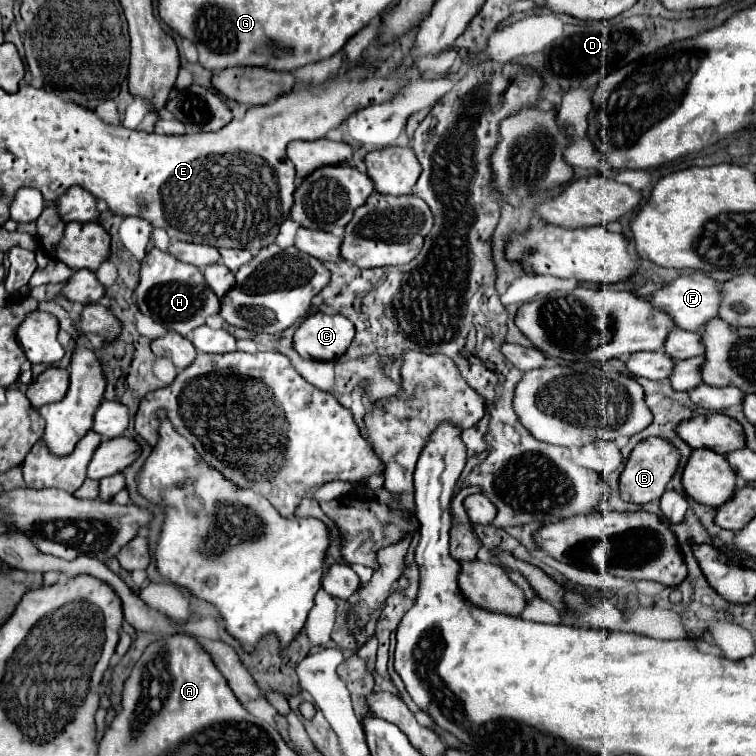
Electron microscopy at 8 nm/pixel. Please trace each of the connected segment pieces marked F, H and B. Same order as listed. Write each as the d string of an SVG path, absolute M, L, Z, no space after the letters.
M692 273L692 275L682 275L670 285L658 289L658 293L650 297L650 303L656 309L670 313L674 317L676 327L686 329L686 331L702 331L702 327L710 319L718 317L718 309L722 305L722 291L720 291L720 283L708 277L706 273Z
M152 247L140 269L140 285L136 287L138 307L144 315L152 317L156 323L164 325L170 331L188 335L196 327L204 325L210 315L216 315L222 307L220 297L208 287L202 271L190 263L182 263L172 257L168 251Z
M648 437L640 441L632 453L630 459L620 475L620 491L630 497L632 503L650 503L654 499L660 499L666 491L666 485L674 477L680 465L680 451L664 437Z

